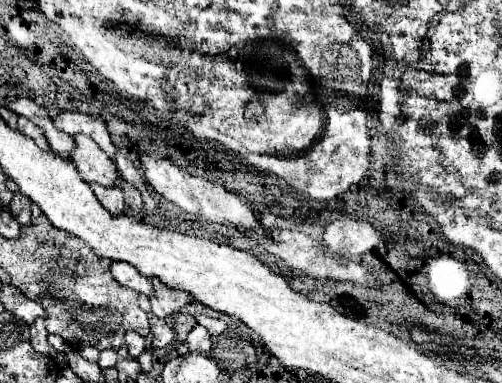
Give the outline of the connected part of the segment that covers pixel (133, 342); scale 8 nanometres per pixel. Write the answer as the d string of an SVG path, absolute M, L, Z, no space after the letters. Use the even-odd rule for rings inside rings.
M129 330L129 332L125 334L125 342L127 342L127 348L129 348L131 358L137 358L137 356L145 350L145 338L139 336L139 334L133 332L133 330Z

